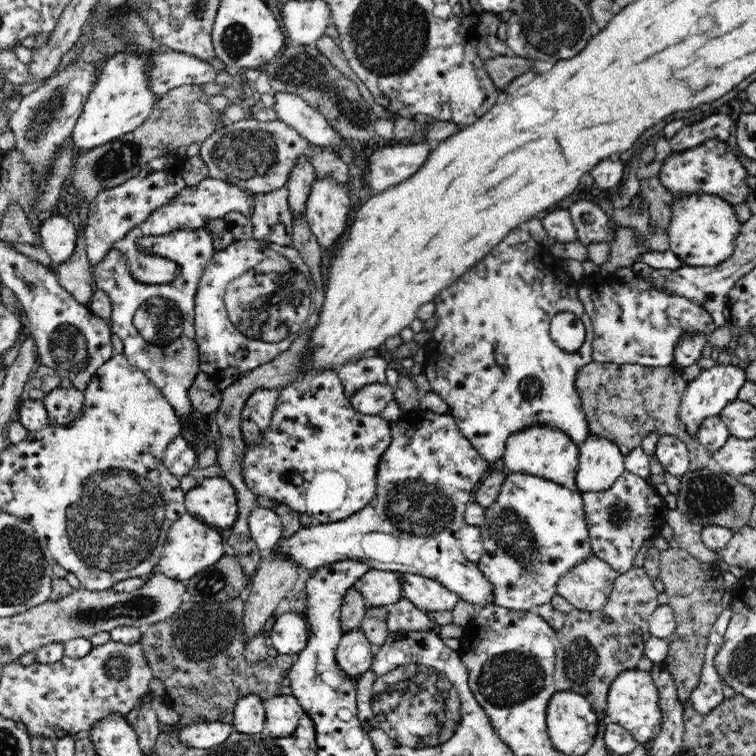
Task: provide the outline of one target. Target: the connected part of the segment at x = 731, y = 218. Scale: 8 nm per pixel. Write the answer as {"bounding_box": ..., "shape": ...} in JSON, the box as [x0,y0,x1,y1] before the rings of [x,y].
{"bounding_box":[667,192,740,266],"shape":[[[702,192],[688,193],[673,200],[672,218],[667,229],[669,249],[686,266],[716,266],[732,256],[740,229],[734,208],[722,197]]]}

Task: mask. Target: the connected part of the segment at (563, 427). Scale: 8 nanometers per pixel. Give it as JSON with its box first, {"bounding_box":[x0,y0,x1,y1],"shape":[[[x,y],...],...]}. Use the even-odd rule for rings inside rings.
{"bounding_box":[423,227,593,467],"shape":[[[519,227],[509,232],[506,238],[497,244],[481,261],[479,261],[470,271],[467,271],[458,280],[454,281],[449,287],[442,289],[433,300],[436,305],[435,313],[436,326],[431,332],[431,338],[428,343],[427,349],[423,351],[425,354],[423,374],[426,374],[431,390],[439,394],[449,404],[449,410],[454,417],[455,423],[458,425],[460,432],[472,443],[472,446],[494,467],[499,466],[501,458],[505,453],[505,446],[507,438],[515,432],[523,431],[526,427],[532,425],[550,425],[550,427],[558,427],[560,431],[570,435],[572,441],[579,446],[582,441],[590,433],[589,426],[587,425],[585,414],[582,408],[580,395],[578,394],[575,380],[578,370],[586,366],[586,364],[593,361],[593,324],[588,313],[585,311],[585,306],[580,302],[577,295],[577,285],[579,282],[572,279],[564,271],[563,262],[558,257],[554,257],[550,253],[548,247],[534,241],[528,230],[525,227]],[[559,312],[572,312],[577,314],[584,323],[586,331],[584,346],[576,352],[567,353],[562,350],[552,340],[549,333],[549,324],[555,314]]]}

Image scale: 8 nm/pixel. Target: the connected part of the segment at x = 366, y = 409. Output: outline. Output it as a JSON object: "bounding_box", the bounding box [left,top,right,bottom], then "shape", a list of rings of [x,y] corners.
{"bounding_box":[348,383,394,415],"shape":[[[387,383],[364,385],[348,395],[352,407],[360,413],[378,415],[386,408],[386,404],[394,399],[394,390]]]}

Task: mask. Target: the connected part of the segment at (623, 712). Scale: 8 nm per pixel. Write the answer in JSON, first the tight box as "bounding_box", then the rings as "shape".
{"bounding_box":[605,668,662,745],"shape":[[[632,668],[632,670],[620,672],[610,684],[605,712],[608,722],[623,726],[639,744],[643,745],[658,736],[661,730],[662,711],[659,702],[659,690],[653,681],[651,671]]]}

